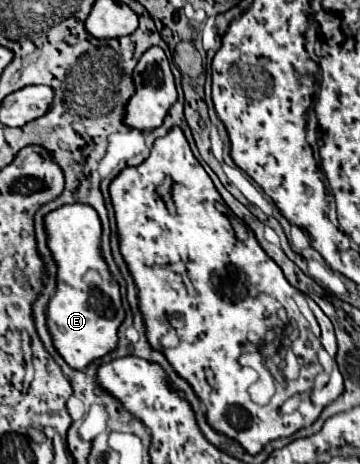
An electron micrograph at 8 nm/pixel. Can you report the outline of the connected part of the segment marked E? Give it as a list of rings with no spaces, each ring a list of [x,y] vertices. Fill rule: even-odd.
[[[73,203],[73,205],[63,205],[57,211],[51,211],[45,217],[45,227],[47,227],[47,237],[49,237],[49,249],[59,265],[59,275],[57,275],[57,293],[51,297],[49,307],[47,307],[47,325],[53,337],[53,345],[59,351],[59,355],[67,361],[69,367],[83,371],[87,369],[93,361],[105,357],[113,349],[117,349],[117,331],[119,325],[125,321],[125,309],[121,303],[121,293],[119,293],[119,283],[111,275],[103,255],[101,255],[101,221],[99,215],[93,207],[83,205],[83,203]],[[89,271],[95,271],[99,275],[99,281],[95,283],[95,289],[91,291],[91,281],[87,279]]]

